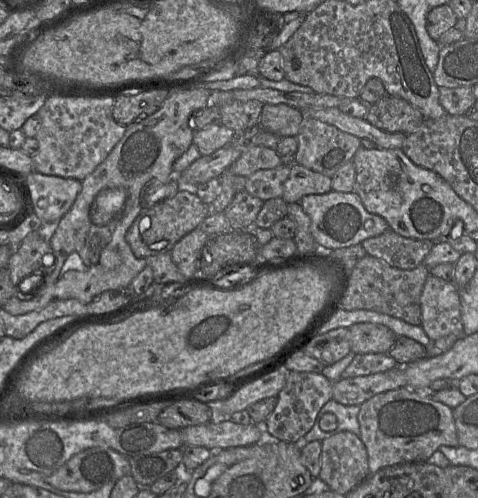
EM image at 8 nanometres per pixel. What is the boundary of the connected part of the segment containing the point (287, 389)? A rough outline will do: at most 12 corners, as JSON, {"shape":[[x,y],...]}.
{"shape":[[286,372],[263,427],[269,440],[301,443],[333,382]]}

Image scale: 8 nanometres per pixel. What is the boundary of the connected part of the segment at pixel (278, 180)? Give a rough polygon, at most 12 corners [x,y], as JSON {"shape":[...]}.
{"shape":[[289,164],[246,177],[245,190],[263,201],[282,197]]}

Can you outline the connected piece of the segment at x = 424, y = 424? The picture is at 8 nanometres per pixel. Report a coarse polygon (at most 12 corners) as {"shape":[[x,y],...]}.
{"shape":[[400,387],[360,405],[369,473],[459,446],[453,409]]}

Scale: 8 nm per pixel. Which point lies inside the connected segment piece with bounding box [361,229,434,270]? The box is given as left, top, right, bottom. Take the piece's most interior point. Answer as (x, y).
(399, 252)

